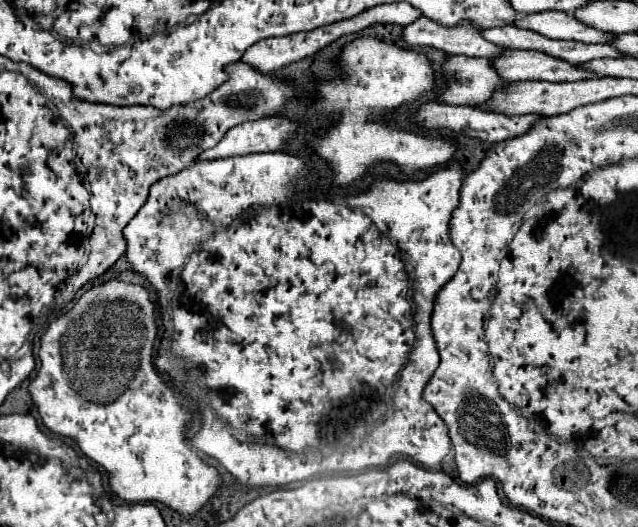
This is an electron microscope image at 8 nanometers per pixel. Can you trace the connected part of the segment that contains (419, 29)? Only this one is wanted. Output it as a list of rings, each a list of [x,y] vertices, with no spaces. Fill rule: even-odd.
[[[428,17],[416,19],[402,33],[404,41],[412,47],[436,47],[448,55],[466,55],[466,57],[500,57],[506,47],[494,45],[482,37],[482,29],[472,25],[472,21],[460,21],[454,27],[446,27]]]

